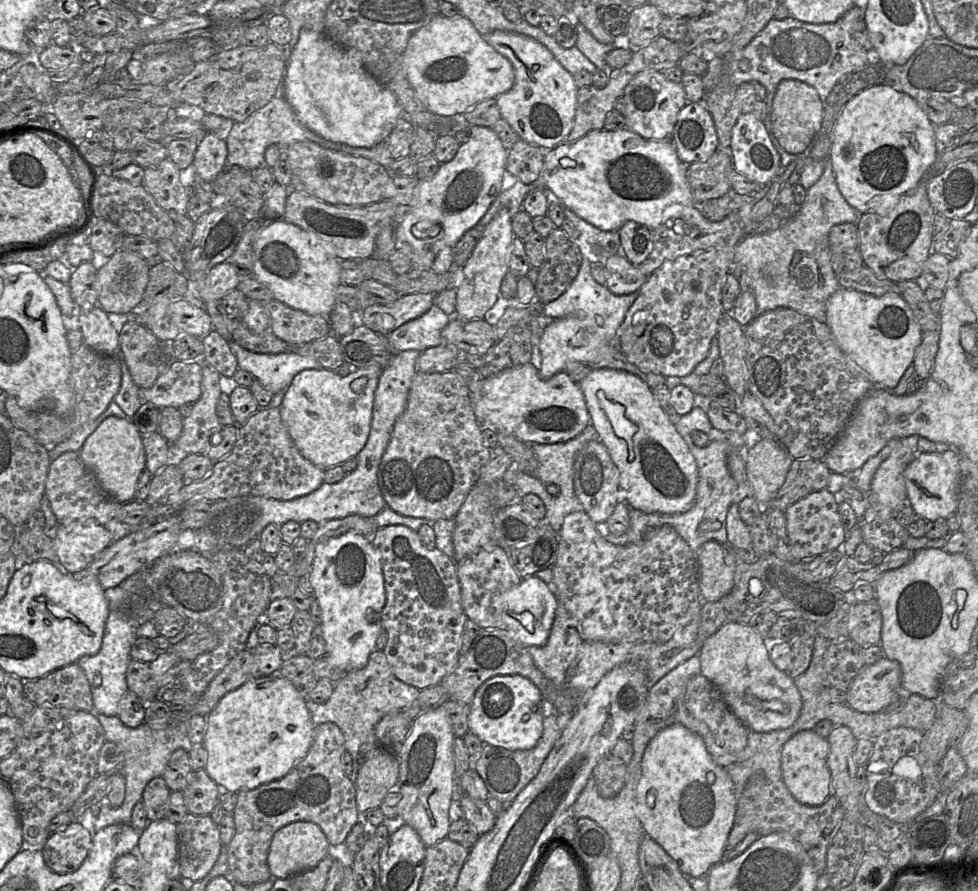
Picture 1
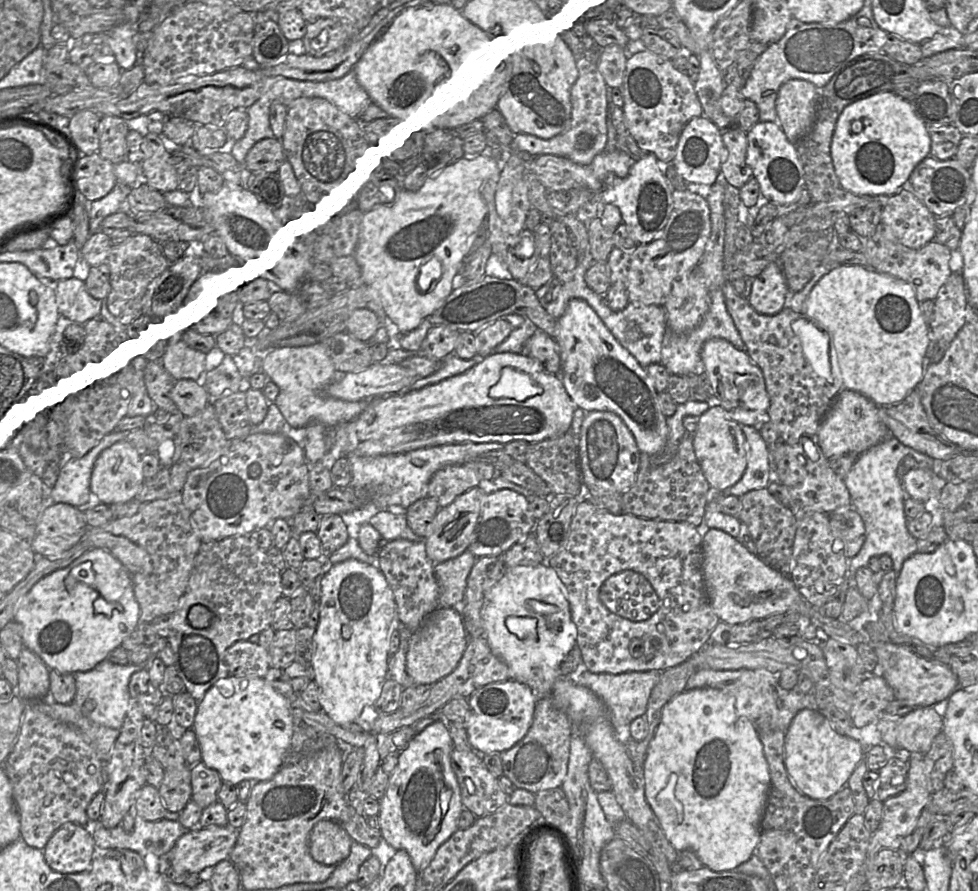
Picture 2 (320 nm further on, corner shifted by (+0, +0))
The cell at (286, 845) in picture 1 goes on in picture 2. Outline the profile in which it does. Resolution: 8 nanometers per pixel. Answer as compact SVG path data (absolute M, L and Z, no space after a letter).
M329 819L317 822L308 839L312 858L326 866L344 861L349 856L352 842L341 824Z

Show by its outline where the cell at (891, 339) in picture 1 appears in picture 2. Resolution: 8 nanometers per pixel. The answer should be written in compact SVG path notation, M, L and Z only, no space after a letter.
M838 264L812 288L803 313L825 332L835 347L843 388L858 392L877 406L893 406L903 401L921 382L929 359L926 350L931 340L928 324L911 284L869 267Z

